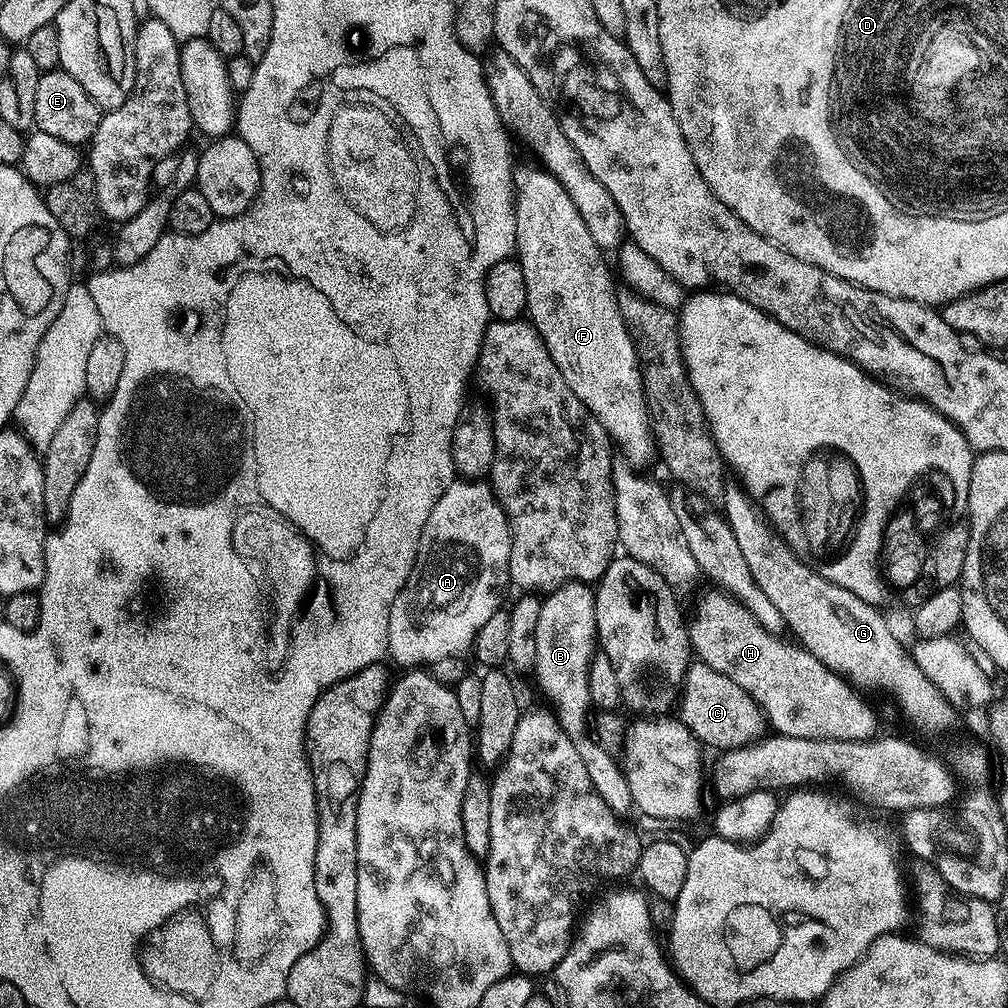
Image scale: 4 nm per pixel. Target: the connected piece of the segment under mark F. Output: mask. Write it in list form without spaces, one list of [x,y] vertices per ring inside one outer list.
[[[517,167],[512,173],[512,187],[516,202],[515,255],[522,266],[522,275],[526,277],[527,319],[544,339],[544,345],[550,350],[558,370],[562,370],[562,378],[566,378],[570,390],[574,390],[580,401],[596,415],[615,447],[624,451],[621,452],[623,459],[633,468],[643,469],[643,464],[654,460],[652,426],[648,423],[648,408],[644,404],[644,377],[636,358],[636,347],[618,310],[618,288],[612,285],[612,276],[604,261],[605,253],[590,236],[578,207],[561,182],[544,168]]]

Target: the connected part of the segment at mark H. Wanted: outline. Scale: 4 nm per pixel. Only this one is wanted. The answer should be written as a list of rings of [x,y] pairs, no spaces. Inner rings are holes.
[[[712,590],[701,602],[696,617],[691,617],[688,630],[690,647],[699,663],[710,666],[746,690],[760,705],[767,723],[781,736],[814,738],[815,740],[870,740],[877,735],[876,716],[861,693],[845,677],[832,672],[814,654],[795,642],[787,644],[779,635],[768,633],[748,609],[726,591]]]

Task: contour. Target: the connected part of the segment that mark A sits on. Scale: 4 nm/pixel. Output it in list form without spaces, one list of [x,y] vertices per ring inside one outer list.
[[[467,478],[452,483],[446,494],[434,502],[434,510],[430,510],[430,518],[426,518],[426,526],[418,542],[412,575],[390,606],[387,655],[405,664],[403,667],[408,670],[432,666],[428,664],[444,664],[459,656],[467,657],[472,651],[478,630],[482,630],[493,614],[501,611],[500,599],[504,596],[504,587],[510,584],[508,563],[511,549],[512,531],[491,487],[480,480]]]

